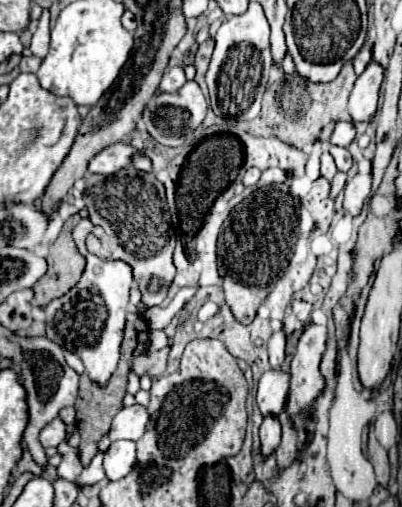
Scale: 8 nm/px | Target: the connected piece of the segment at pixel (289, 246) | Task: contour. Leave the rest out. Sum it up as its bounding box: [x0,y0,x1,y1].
[218,184,298,324]

